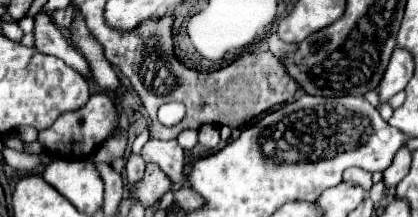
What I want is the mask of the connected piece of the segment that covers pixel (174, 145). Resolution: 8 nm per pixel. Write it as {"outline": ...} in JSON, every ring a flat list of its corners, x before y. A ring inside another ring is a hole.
{"outline":[[148,140,142,148,142,158,158,164,172,182,188,186,188,178,184,174,186,156,176,140]]}

